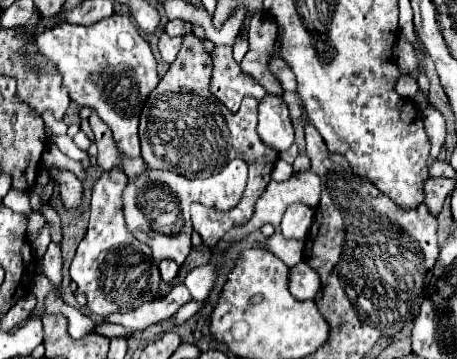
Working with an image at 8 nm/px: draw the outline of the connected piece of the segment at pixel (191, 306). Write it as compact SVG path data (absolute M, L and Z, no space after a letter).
M189 301L189 303L185 303L183 307L179 307L177 315L171 315L167 321L173 323L173 325L181 325L181 323L185 323L191 315L195 315L195 313L201 309L201 305L203 305L203 303L199 303L199 301Z

